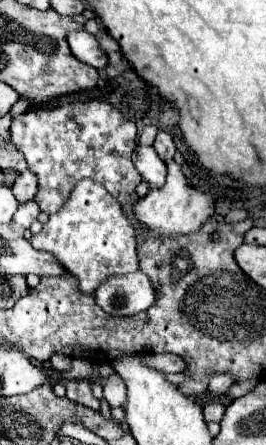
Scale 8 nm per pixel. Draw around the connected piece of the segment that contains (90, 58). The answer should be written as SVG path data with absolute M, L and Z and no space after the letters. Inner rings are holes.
M86 30L70 32L68 34L68 44L70 44L72 54L80 62L84 62L88 66L94 66L94 68L104 68L108 64L106 54L100 50L98 40L90 32L86 32Z

